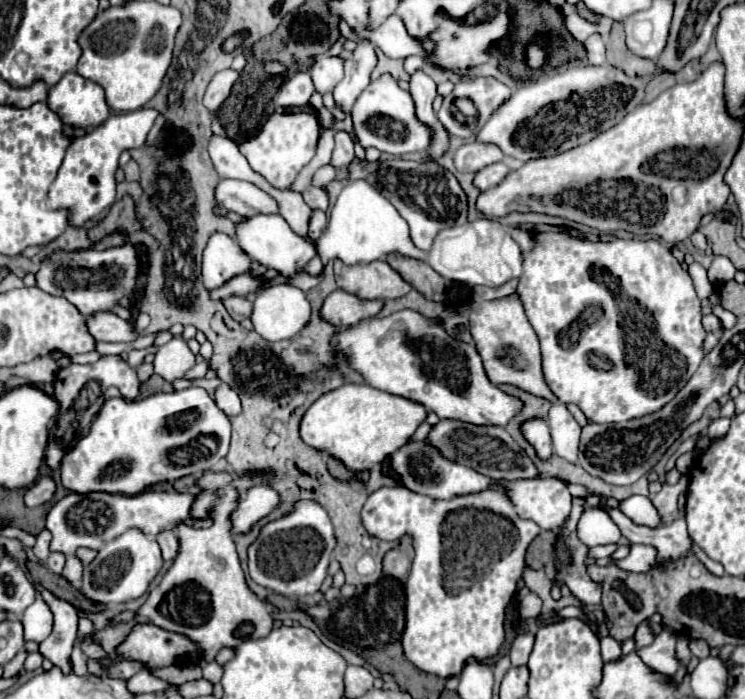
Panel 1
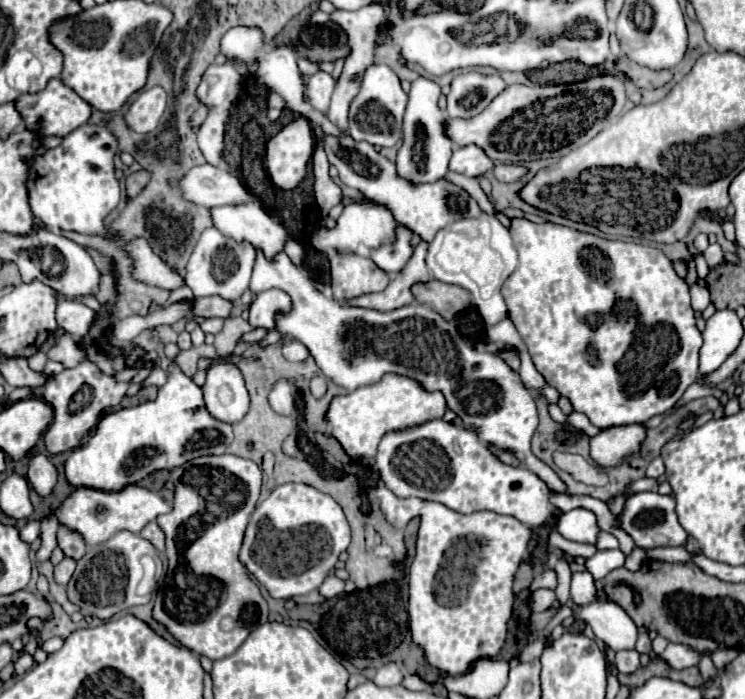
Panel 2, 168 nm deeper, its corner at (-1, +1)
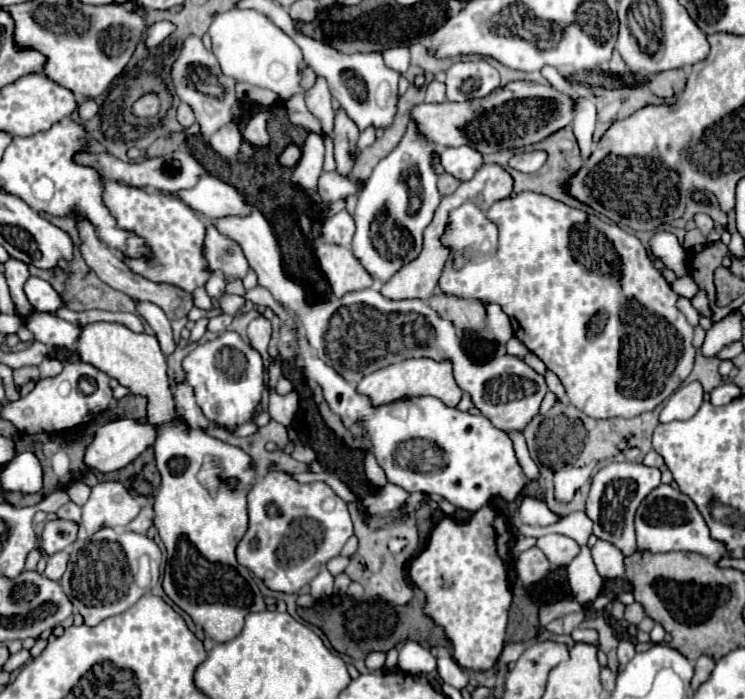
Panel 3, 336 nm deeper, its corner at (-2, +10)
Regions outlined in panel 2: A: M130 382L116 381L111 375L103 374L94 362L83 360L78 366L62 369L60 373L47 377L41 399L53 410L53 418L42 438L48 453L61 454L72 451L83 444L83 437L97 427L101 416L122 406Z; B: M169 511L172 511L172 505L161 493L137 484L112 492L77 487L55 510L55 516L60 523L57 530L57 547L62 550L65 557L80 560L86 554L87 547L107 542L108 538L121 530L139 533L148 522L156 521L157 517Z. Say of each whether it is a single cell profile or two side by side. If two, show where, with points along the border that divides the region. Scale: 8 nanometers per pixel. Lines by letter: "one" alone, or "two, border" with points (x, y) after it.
A: one
B: two, border (60, 524), (75, 530), (83, 538), (87, 546)

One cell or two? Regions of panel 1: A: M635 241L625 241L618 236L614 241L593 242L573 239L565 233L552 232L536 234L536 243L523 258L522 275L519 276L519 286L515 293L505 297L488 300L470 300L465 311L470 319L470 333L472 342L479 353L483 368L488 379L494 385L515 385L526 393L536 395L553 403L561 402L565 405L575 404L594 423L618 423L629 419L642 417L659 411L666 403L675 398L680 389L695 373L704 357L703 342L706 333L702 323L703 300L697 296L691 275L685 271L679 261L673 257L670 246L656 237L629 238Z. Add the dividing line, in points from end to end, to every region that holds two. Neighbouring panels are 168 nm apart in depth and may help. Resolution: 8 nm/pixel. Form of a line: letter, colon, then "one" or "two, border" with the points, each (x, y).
A: two, border (516, 291), (524, 314), (539, 343), (543, 378), (548, 388), (559, 401)

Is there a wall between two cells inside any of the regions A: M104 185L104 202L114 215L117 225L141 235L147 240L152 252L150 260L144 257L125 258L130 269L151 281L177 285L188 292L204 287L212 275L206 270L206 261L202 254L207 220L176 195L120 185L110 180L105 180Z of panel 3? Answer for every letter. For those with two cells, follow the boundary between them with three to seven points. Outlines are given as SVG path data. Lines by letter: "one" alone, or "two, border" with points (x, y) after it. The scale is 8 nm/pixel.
A: one

